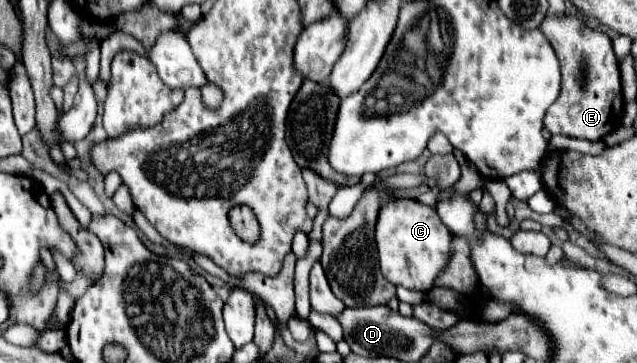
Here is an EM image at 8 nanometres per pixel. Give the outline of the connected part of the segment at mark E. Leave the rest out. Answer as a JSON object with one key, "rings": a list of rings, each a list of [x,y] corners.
{"rings":[[[575,16],[545,18],[539,26],[551,42],[561,64],[561,92],[559,98],[547,108],[545,126],[551,134],[563,134],[583,140],[601,140],[613,132],[621,122],[621,80],[619,64],[611,48],[611,38],[599,30],[585,26]]]}

